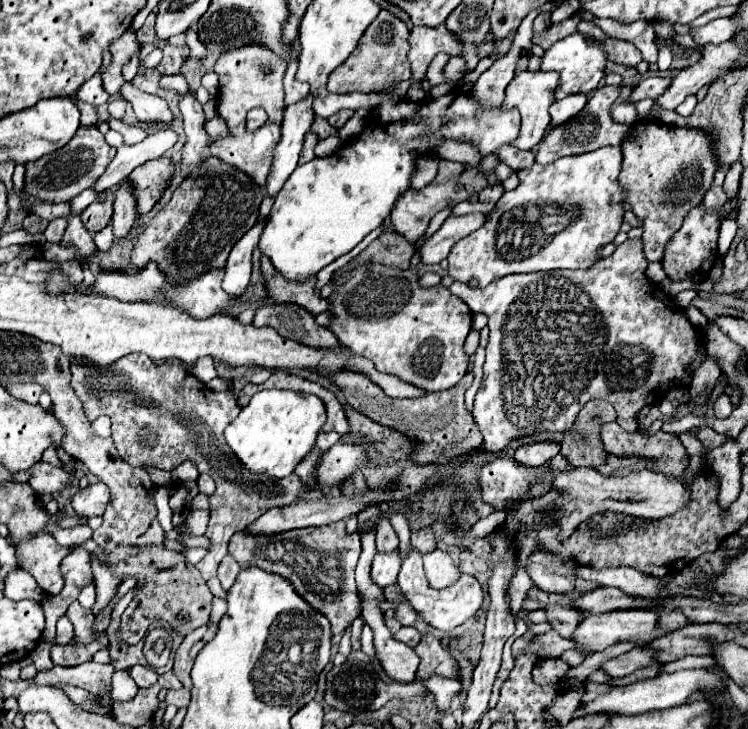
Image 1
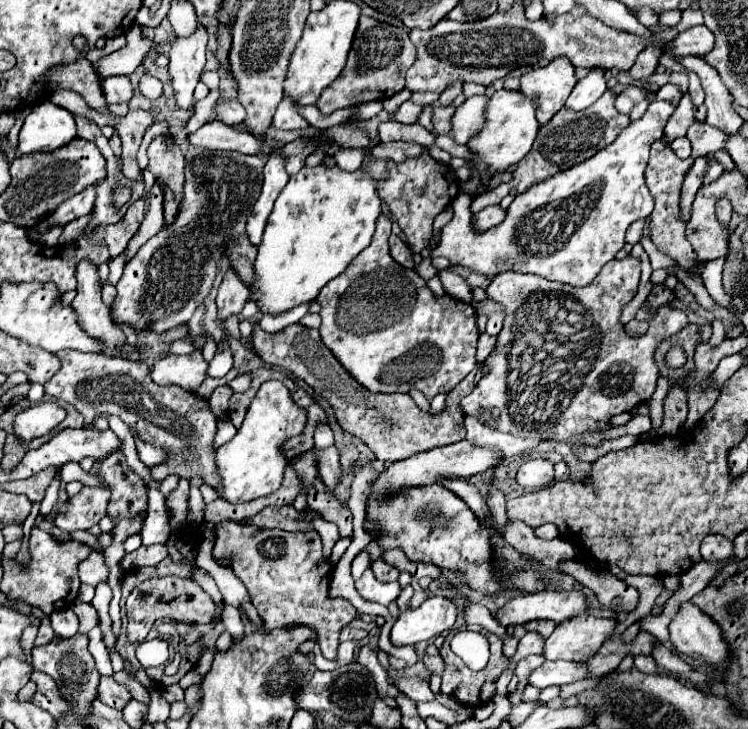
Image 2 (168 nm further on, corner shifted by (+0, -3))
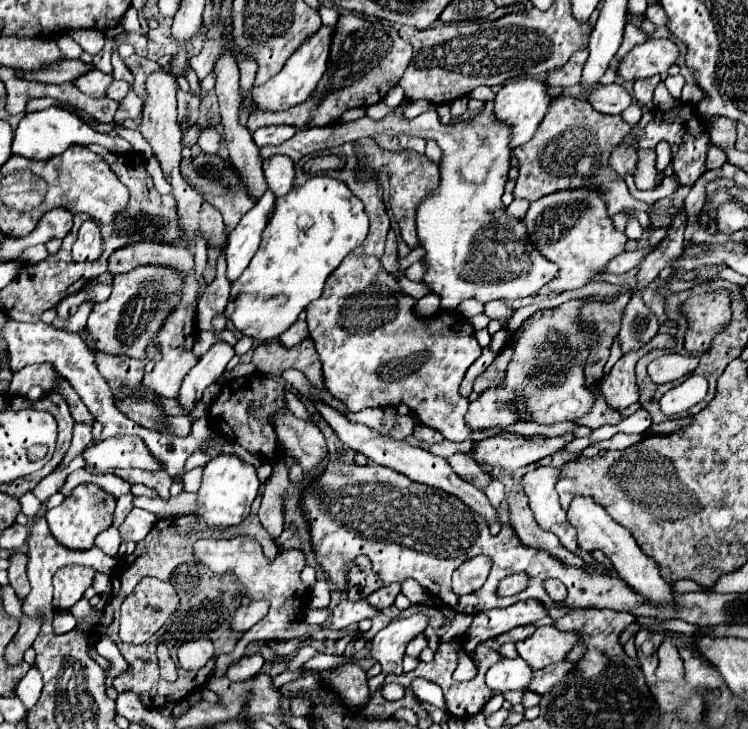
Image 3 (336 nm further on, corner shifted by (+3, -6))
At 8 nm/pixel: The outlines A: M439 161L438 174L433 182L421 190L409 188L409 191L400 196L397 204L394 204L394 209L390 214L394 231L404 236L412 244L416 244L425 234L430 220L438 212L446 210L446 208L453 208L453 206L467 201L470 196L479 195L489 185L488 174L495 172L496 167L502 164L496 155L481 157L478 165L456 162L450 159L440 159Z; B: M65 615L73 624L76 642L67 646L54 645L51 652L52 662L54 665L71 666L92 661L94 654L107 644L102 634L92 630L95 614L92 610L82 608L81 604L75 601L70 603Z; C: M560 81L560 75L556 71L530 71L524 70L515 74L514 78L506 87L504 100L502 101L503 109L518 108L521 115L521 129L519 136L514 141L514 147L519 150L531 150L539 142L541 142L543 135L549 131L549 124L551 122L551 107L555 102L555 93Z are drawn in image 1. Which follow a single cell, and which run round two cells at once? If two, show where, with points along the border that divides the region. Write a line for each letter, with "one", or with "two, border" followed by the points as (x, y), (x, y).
A: one
B: two, border (103, 637), (85, 645), (74, 644)
C: one

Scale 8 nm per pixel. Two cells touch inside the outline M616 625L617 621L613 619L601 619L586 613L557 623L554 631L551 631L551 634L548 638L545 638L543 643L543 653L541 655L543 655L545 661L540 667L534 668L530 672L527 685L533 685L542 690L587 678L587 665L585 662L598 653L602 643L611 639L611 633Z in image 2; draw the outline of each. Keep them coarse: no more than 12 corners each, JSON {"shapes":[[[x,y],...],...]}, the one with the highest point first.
{"shapes":[[[583,614],[557,623],[545,660],[586,662],[617,621]],[[545,660],[527,685],[542,690],[587,678],[585,662]]]}

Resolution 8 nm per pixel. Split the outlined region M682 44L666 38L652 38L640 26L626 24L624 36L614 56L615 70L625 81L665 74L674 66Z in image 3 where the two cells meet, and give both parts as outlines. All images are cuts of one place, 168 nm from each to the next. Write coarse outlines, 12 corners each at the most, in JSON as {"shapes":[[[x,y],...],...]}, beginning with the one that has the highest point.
{"shapes":[[[627,23],[613,62],[621,62],[638,43],[652,39],[640,26]],[[638,43],[615,70],[625,81],[665,74],[682,44]]]}

